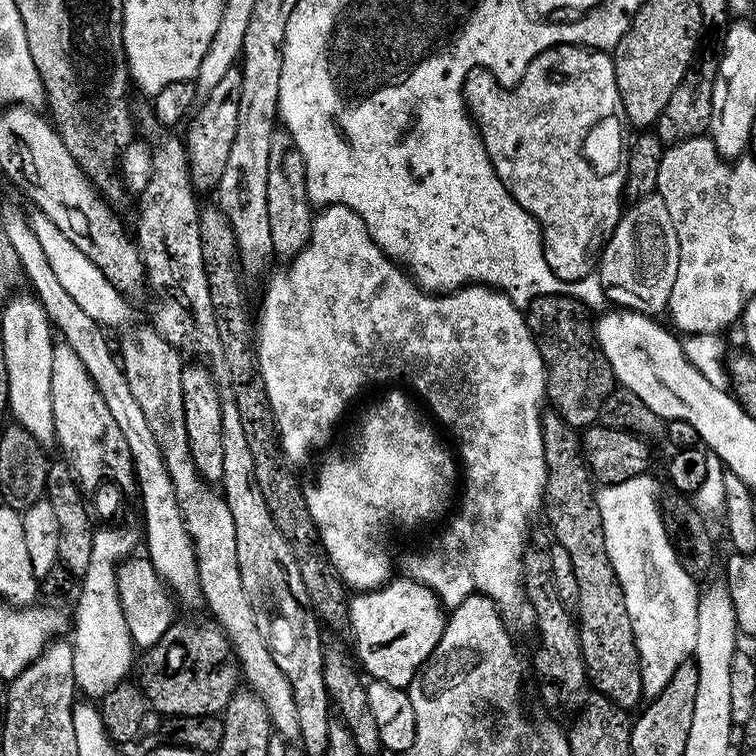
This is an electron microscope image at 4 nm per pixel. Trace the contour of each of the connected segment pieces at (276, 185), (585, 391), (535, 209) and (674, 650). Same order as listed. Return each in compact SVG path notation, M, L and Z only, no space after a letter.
M283 126L270 138L270 159L266 170L266 210L270 214L270 242L277 257L291 258L307 246L312 233L314 205L306 190L306 162L298 142Z
M557 294L539 296L526 308L528 328L540 351L546 377L546 396L551 407L566 422L577 430L583 430L599 421L603 403L617 387L616 375L612 373L610 362L596 342L593 321L588 321L589 309L573 296Z
M559 44L553 48L548 48L530 66L526 66L526 74L515 84L515 86L505 86L499 80L495 80L486 68L473 68L472 73L464 80L464 103L467 104L469 113L475 123L476 129L480 131L482 142L486 146L486 154L506 190L540 224L540 233L544 239L544 253L546 262L550 270L554 270L556 276L561 276L563 280L576 280L585 278L591 272L597 271L598 261L601 252L604 251L604 244L608 240L609 234L616 228L616 223L620 221L622 215L622 203L620 199L625 199L624 173L626 171L626 139L623 132L626 129L624 117L624 107L620 105L620 95L618 94L618 82L614 74L614 62L611 55L601 52L599 48L585 46L582 44Z
M651 475L601 487L596 494L602 514L606 554L618 574L641 662L643 695L653 698L670 682L680 663L695 649L701 589L680 565L663 528L656 484Z

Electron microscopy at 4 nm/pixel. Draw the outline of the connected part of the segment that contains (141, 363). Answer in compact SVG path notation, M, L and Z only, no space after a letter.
M147 327L137 336L122 341L120 348L118 344L118 356L130 382L130 391L134 394L135 401L142 406L146 421L149 422L164 455L166 470L173 482L185 528L196 551L203 601L213 612L209 613L216 622L228 633L228 640L232 643L243 679L247 683L249 680L252 683L249 684L251 691L258 693L262 702L266 702L273 729L285 738L299 737L298 706L294 704L294 690L290 690L286 674L278 670L278 662L274 662L274 654L270 654L270 646L266 646L266 638L262 630L258 630L254 606L250 606L250 598L246 598L246 589L242 586L242 573L238 570L238 542L234 535L234 518L230 514L230 506L224 501L223 495L200 475L190 452L182 408L181 353L155 327Z

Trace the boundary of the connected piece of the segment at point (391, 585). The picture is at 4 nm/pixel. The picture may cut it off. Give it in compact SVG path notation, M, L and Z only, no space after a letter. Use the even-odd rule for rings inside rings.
M411 578L396 579L389 579L387 584L379 588L357 591L348 601L348 623L350 633L352 632L353 638L356 639L354 656L359 667L367 675L369 672L372 680L381 680L395 688L407 689L416 672L426 662L426 658L430 658L430 654L438 646L444 633L446 612L440 597L432 589Z

